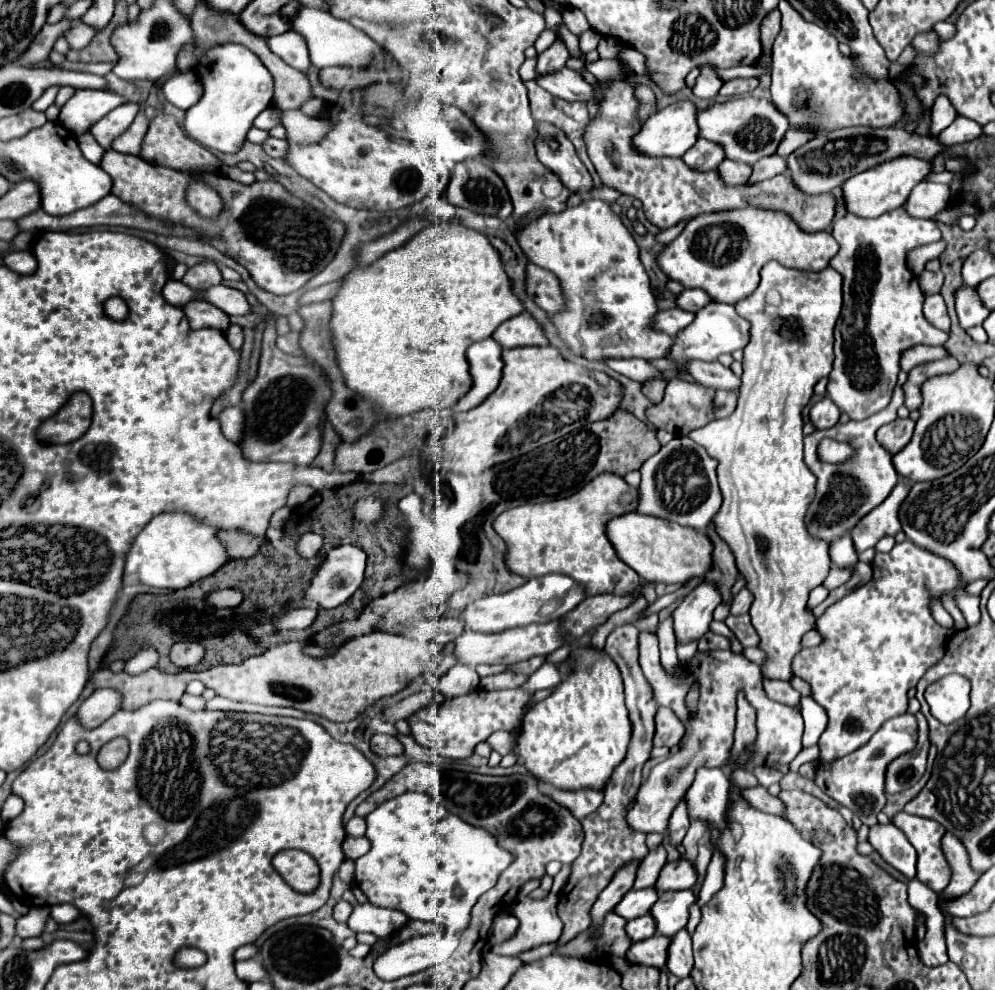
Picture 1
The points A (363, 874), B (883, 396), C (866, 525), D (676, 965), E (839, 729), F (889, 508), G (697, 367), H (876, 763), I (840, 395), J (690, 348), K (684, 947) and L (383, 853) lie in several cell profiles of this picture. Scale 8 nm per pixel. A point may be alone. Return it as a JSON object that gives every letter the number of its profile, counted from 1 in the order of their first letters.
{"A":1,"B":2,"C":3,"D":4,"E":5,"F":3,"G":6,"H":7,"I":2,"J":8,"K":4,"L":1}

